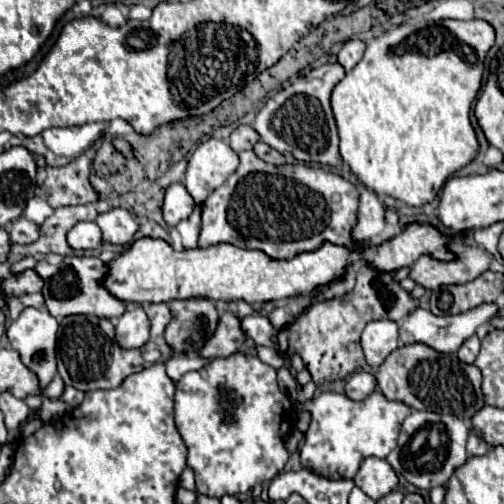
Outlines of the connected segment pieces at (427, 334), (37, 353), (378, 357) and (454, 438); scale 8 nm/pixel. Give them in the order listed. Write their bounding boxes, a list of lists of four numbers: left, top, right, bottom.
[[399,304,499,354],[7,308,57,386],[361,320,397,368],[387,410,467,490]]

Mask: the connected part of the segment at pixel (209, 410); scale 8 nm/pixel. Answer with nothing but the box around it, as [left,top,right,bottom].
[175,350,295,498]

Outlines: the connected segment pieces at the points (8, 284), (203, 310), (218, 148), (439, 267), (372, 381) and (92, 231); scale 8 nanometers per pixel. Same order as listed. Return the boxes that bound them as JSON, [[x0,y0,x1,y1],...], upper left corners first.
[[3,270,43,294],[165,298,217,352],[185,138,237,204],[409,242,491,290],[345,372,377,400],[67,222,103,250]]

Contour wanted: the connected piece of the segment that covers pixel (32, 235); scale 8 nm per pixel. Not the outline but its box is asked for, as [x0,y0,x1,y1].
[9,216,39,244]

